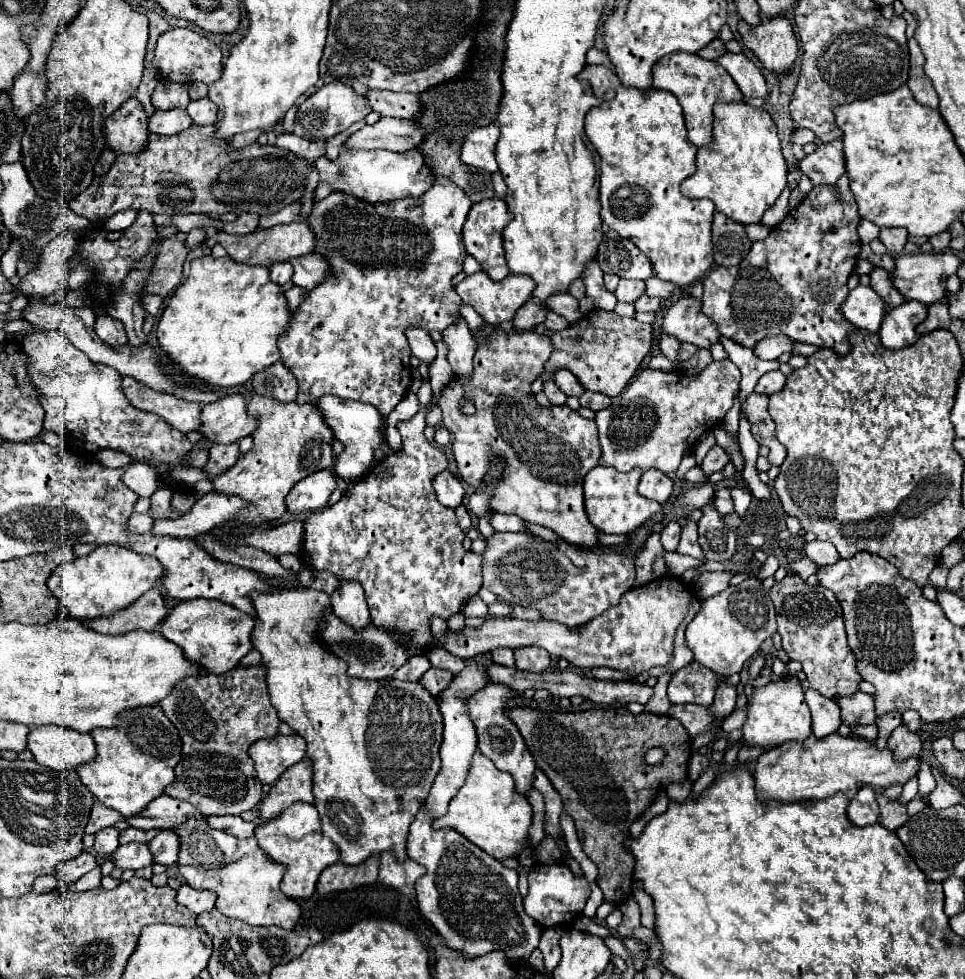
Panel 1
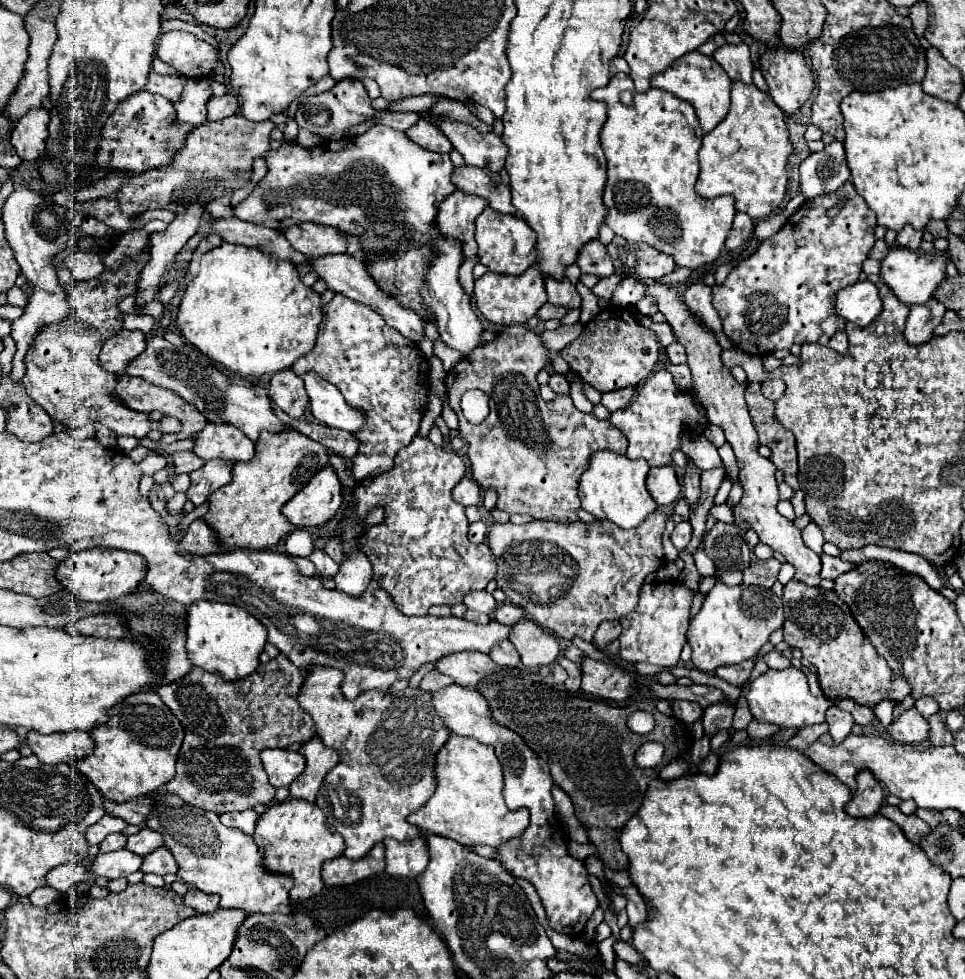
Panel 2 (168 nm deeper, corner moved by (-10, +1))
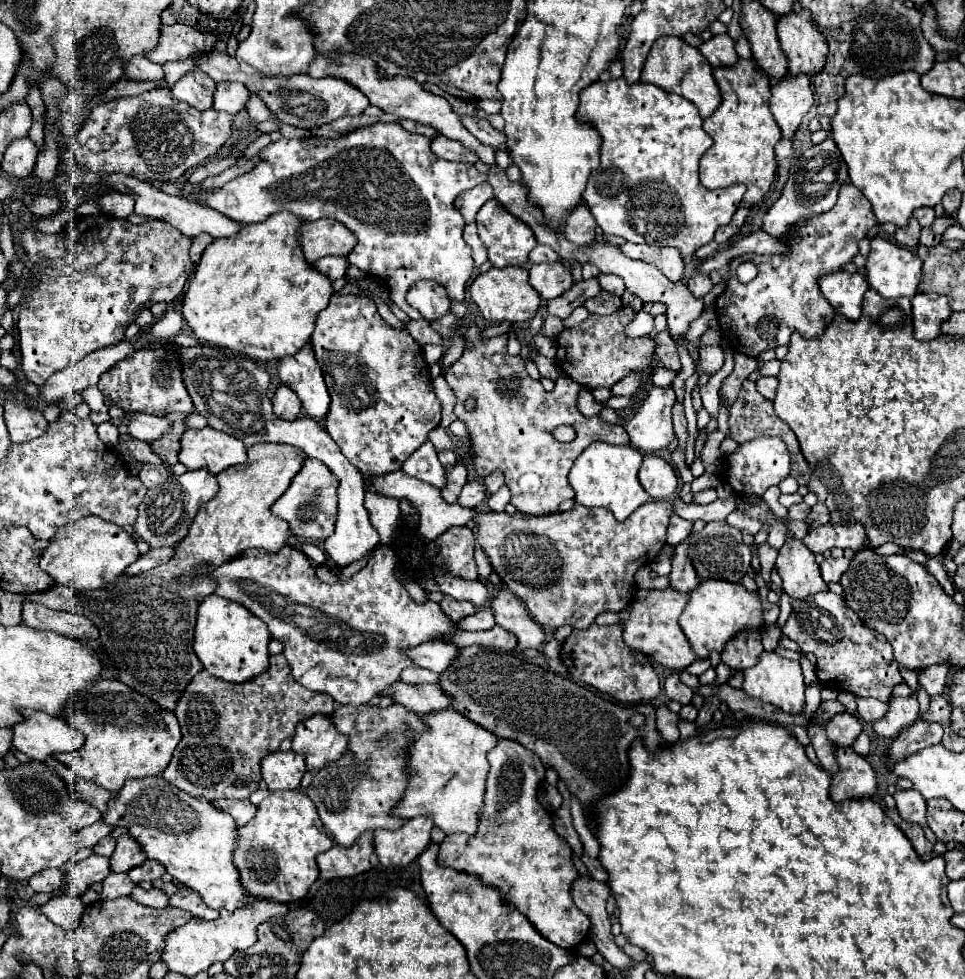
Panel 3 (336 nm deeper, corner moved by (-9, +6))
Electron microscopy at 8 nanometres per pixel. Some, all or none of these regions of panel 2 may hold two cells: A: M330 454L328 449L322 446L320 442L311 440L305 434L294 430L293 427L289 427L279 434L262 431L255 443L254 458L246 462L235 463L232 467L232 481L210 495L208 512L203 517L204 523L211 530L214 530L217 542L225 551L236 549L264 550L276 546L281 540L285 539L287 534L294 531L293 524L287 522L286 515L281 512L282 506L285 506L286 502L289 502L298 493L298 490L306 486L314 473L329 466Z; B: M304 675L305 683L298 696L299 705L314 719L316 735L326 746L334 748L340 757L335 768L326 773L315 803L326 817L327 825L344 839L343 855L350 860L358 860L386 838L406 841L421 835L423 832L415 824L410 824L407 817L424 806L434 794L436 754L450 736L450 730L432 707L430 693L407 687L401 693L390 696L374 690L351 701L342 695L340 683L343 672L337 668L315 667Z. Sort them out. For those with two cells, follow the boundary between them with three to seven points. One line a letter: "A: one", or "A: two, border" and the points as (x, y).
A: one
B: one

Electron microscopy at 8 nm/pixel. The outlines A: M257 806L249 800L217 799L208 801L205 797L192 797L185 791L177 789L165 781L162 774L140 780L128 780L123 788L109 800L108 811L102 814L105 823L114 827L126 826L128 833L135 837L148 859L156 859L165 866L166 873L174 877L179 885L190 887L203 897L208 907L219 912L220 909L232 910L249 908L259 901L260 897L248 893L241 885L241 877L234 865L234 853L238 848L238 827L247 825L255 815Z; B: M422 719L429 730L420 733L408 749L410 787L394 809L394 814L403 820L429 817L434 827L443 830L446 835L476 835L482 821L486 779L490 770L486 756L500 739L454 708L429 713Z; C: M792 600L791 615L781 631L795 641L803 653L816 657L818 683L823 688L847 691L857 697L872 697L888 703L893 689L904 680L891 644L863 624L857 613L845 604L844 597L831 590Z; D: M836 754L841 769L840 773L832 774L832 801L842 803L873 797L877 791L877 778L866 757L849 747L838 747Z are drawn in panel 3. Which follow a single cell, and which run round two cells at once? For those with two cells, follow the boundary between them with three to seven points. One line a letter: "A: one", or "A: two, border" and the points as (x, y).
A: two, border (214, 802), (226, 812), (238, 826)
B: one
C: one
D: one

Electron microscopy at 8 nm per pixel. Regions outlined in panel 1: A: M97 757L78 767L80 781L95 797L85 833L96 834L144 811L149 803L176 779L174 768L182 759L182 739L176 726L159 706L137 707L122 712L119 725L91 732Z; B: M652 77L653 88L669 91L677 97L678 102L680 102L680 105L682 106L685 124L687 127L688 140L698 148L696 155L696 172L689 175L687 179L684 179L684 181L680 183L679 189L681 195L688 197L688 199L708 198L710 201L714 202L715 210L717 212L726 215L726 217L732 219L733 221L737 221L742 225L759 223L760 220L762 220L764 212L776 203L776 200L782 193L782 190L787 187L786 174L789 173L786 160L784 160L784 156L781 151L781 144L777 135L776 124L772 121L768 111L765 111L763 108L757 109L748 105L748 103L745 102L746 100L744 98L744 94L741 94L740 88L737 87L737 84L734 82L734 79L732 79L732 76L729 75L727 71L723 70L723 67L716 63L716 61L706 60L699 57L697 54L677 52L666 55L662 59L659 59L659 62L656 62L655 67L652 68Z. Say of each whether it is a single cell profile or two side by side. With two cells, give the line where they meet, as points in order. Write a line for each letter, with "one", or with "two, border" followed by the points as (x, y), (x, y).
A: two, border (95, 800), (99, 800), (104, 805), (117, 810), (125, 818)
B: two, border (744, 102), (718, 102), (712, 108), (714, 119), (711, 143), (708, 146), (698, 148)

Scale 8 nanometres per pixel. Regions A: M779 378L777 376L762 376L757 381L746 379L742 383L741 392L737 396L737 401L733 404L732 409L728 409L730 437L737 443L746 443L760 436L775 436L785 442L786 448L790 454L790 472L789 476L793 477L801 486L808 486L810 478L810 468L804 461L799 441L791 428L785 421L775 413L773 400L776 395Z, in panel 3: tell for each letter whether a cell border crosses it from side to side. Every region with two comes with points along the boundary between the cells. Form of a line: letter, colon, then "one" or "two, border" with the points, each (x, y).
A: two, border (756, 381), (755, 387), (764, 396), (772, 400)

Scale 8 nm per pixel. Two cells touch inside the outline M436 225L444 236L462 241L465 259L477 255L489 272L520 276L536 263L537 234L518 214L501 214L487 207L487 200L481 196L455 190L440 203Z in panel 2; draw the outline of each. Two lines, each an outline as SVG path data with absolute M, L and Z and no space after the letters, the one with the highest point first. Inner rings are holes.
M458 189L440 203L436 219L437 228L444 236L462 241L465 259L477 255L475 220L485 208L487 200Z
M485 208L475 220L475 240L478 262L489 272L520 276L536 263L537 234L518 214L501 214L493 208Z

